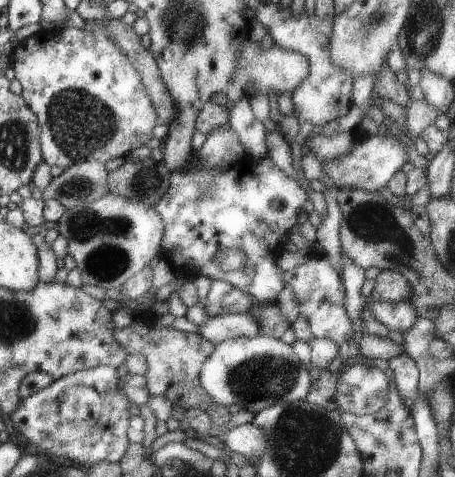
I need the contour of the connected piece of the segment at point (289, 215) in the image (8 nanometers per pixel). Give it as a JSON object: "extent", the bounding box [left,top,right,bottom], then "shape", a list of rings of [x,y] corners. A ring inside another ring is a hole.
{"extent":[153,153,308,303],"shape":[[[198,153],[183,170],[170,172],[168,191],[155,203],[153,208],[163,219],[165,232],[161,241],[162,255],[171,261],[178,274],[193,279],[205,275],[212,281],[224,280],[234,288],[251,295],[256,301],[262,303],[276,303],[280,291],[285,283],[283,273],[276,266],[276,259],[283,256],[281,237],[303,218],[298,216],[297,209],[303,209],[308,199],[304,189],[287,173],[284,173],[268,156],[255,160],[248,155],[240,159],[229,168],[218,166],[203,166],[198,159]],[[239,247],[246,254],[245,264],[236,271],[225,272],[213,265],[213,255],[220,248]]]}

